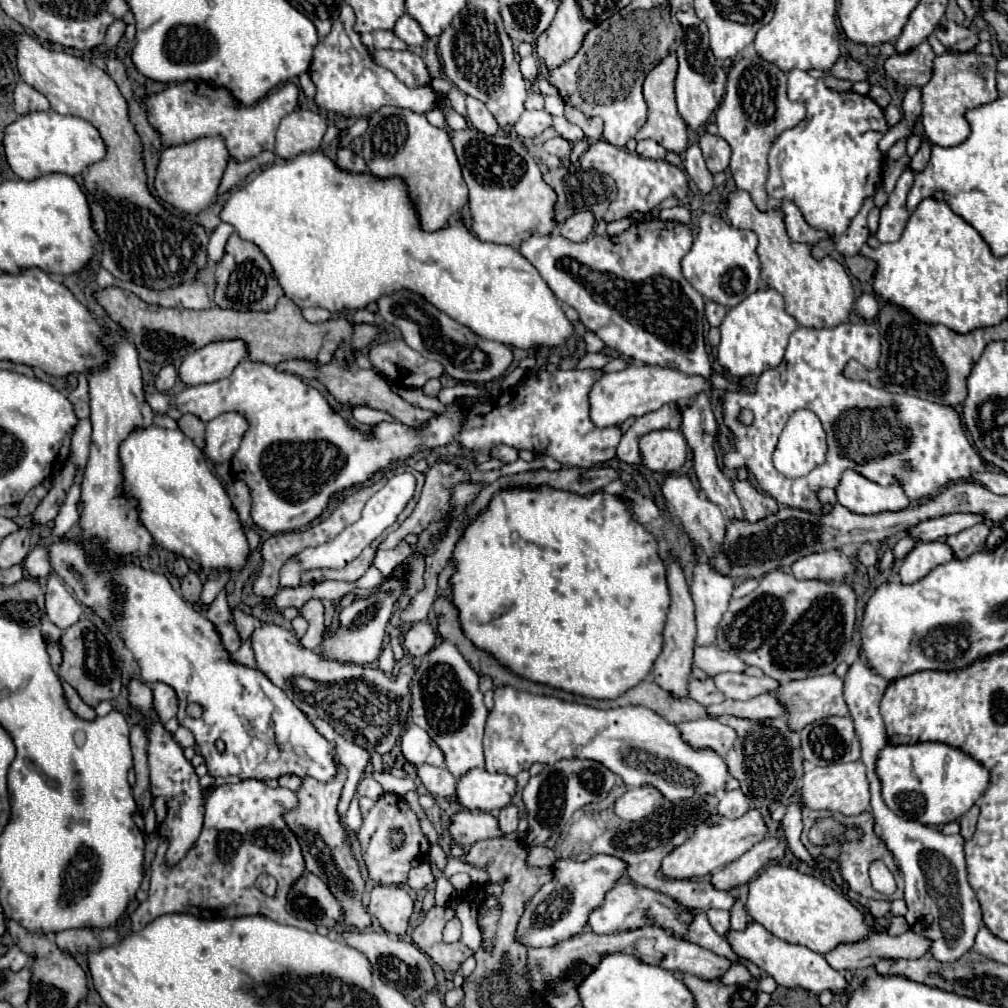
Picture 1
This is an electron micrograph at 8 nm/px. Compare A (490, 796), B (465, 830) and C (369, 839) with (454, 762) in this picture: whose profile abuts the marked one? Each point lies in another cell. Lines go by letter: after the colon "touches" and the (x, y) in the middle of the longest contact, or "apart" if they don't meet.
A: touches (471, 769)
B: apart
C: apart

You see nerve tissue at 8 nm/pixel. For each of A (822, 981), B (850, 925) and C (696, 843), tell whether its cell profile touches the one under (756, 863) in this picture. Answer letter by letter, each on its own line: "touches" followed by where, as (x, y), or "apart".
A: apart
B: touches (759, 872)
C: touches (739, 856)

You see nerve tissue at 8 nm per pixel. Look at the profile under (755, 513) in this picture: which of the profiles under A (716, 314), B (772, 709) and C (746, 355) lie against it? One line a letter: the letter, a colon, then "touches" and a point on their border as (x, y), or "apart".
A: apart
B: apart
C: apart

